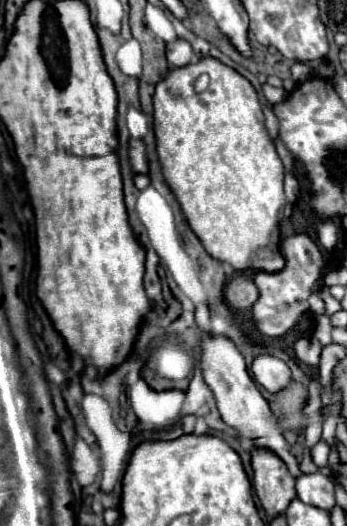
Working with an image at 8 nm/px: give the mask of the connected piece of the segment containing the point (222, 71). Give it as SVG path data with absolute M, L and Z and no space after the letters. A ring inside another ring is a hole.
M205 57L199 63L189 63L187 67L169 71L169 75L157 83L153 105L157 155L163 177L175 193L189 227L199 237L207 253L223 263L229 263L237 271L251 267L255 271L267 273L279 271L285 265L285 259L279 251L279 221L287 203L283 191L285 167L265 129L265 117L253 85L235 69L223 65L217 59ZM201 73L207 73L211 83L203 93L195 93L193 83Z

